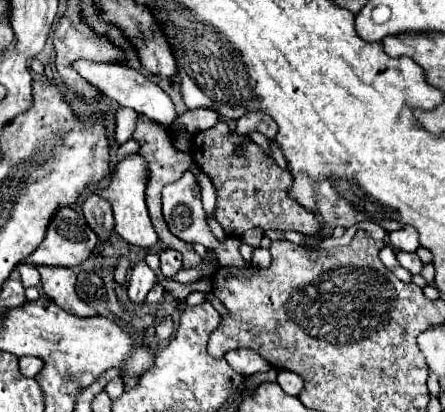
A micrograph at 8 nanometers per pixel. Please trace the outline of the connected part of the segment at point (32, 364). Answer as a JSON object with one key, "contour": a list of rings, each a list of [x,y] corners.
{"contour":[[[19,358],[19,368],[23,376],[37,376],[43,368],[43,362],[39,358]]]}

